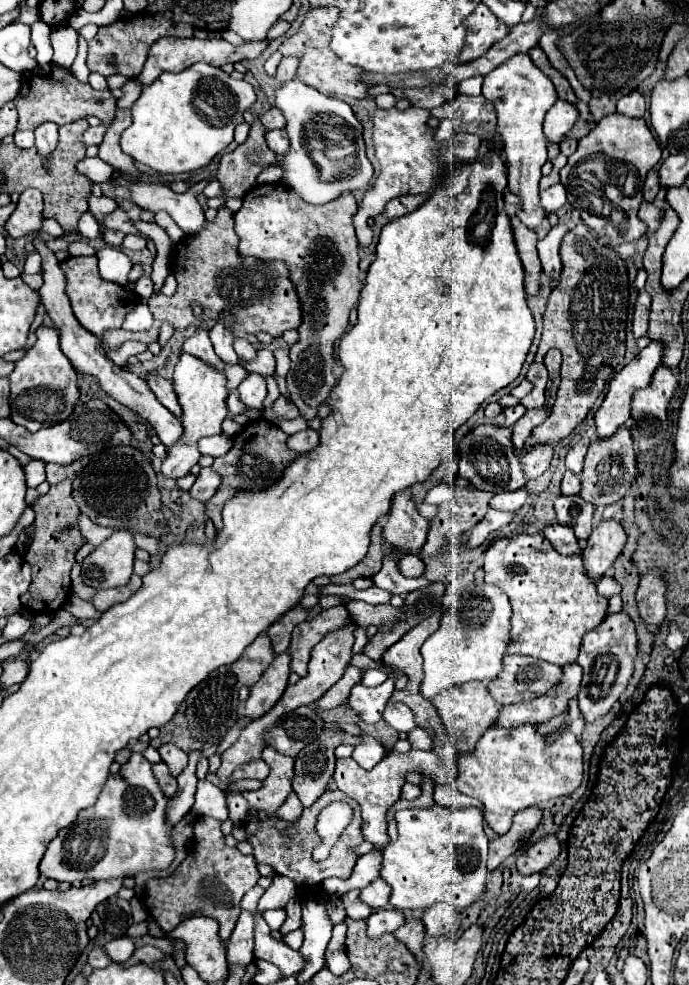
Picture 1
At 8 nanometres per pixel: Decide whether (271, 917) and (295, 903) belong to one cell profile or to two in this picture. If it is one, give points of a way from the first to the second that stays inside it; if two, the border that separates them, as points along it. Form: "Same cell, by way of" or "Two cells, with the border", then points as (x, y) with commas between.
Two cells, with the border (279, 931), (279, 929), (281, 929), (281, 925), (285, 923), (285, 919), (287, 919), (287, 911), (285, 911), (284, 909)

